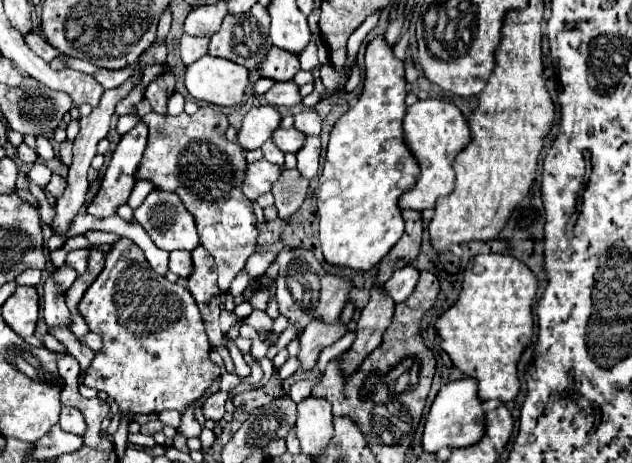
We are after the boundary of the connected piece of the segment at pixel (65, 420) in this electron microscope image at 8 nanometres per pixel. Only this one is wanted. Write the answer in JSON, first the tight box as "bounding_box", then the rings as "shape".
{"bounding_box":[58,407,86,437],"shape":[[[62,407],[58,425],[60,425],[64,431],[74,433],[74,435],[78,435],[78,437],[82,437],[82,435],[86,433],[84,415],[82,415],[78,409],[72,409],[72,407]]]}

